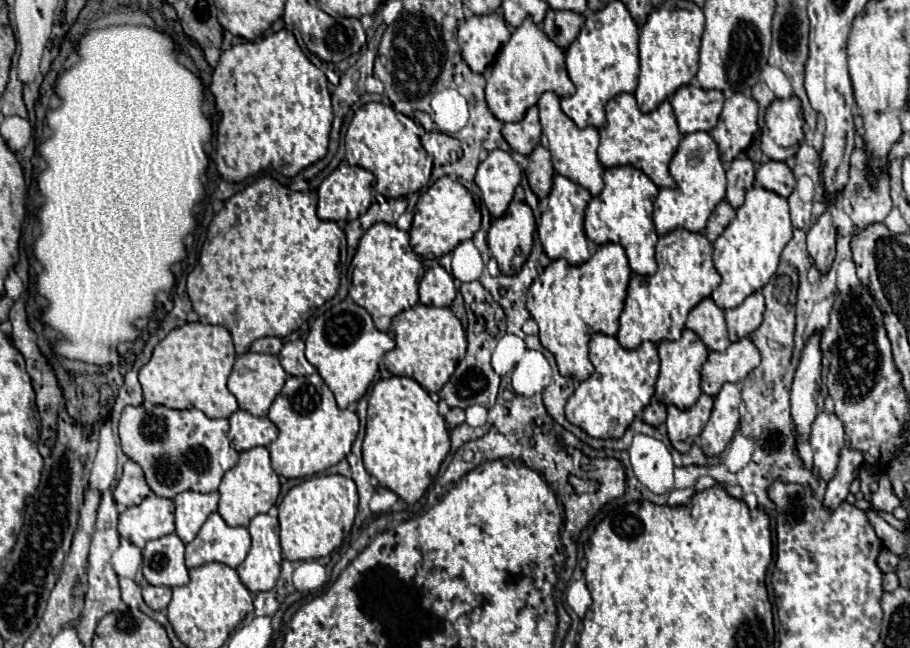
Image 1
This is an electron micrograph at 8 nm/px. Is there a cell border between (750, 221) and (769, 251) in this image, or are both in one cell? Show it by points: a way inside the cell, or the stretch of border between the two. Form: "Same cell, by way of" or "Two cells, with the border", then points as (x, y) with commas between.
Same cell, by way of (760, 234)

